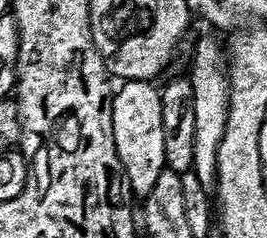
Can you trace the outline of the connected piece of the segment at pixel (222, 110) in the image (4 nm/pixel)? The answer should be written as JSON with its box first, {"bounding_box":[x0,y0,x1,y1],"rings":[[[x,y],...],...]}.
{"bounding_box":[187,37,229,190],"rings":[[[205,37],[197,45],[193,55],[193,70],[187,73],[191,91],[195,91],[195,159],[192,172],[199,175],[199,183],[205,190],[212,190],[217,183],[217,156],[219,143],[227,127],[229,110],[229,74],[227,72],[227,53],[213,37]]]}

